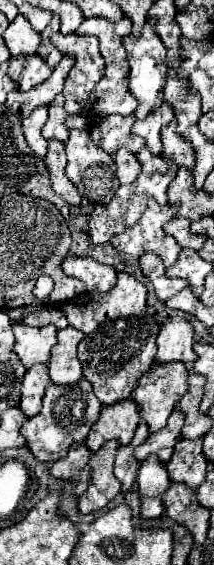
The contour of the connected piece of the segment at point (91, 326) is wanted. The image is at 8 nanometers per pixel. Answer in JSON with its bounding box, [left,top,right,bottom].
[23,272,159,406]

